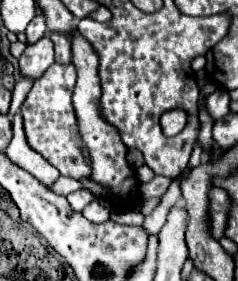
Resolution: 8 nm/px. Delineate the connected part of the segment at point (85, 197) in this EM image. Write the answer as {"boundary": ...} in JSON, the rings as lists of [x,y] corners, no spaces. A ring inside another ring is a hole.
{"boundary":[[[82,188],[82,190],[76,190],[76,192],[68,194],[66,198],[68,198],[68,202],[70,202],[70,206],[72,206],[74,210],[82,210],[82,208],[94,198],[94,194],[92,194],[88,188]]]}

